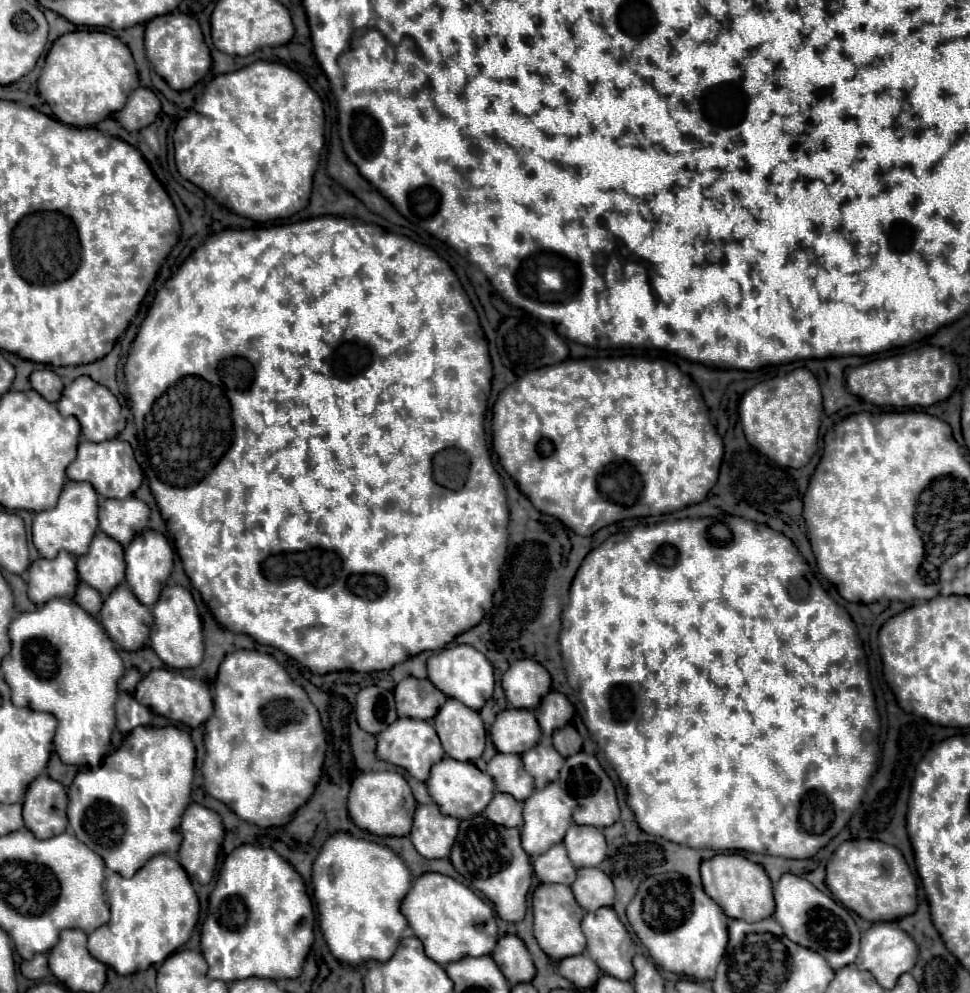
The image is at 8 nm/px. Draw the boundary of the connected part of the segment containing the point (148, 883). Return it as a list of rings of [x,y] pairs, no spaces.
[[[157,854],[133,878],[109,872],[105,878],[105,892],[111,920],[89,934],[87,946],[93,958],[111,966],[119,976],[161,964],[191,938],[199,916],[199,900],[189,876],[175,858]]]

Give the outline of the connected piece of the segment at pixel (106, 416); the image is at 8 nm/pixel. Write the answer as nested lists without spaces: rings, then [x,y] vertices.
[[[89,376],[75,378],[69,386],[65,386],[57,408],[63,416],[75,416],[81,424],[81,432],[89,442],[105,442],[109,438],[115,438],[119,434],[119,418],[121,418],[121,406],[117,398],[101,384],[93,382]]]

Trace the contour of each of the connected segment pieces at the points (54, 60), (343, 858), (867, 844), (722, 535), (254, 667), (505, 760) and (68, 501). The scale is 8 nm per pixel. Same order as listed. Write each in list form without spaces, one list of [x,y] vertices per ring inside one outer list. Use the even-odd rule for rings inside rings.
[[[75,30],[59,36],[37,80],[39,94],[51,106],[55,118],[71,126],[93,126],[109,114],[119,112],[137,86],[137,68],[129,48],[111,34],[89,30]]]
[[[335,832],[321,848],[317,860],[313,862],[313,896],[319,910],[319,926],[331,954],[345,964],[359,964],[365,960],[387,962],[397,942],[403,938],[407,920],[399,912],[403,896],[411,888],[411,872],[405,862],[389,848],[353,838],[347,832]]]
[[[875,840],[843,842],[827,862],[825,884],[833,898],[869,922],[891,922],[917,908],[915,876],[895,846]]]
[[[721,516],[721,518],[685,518],[685,520],[664,521],[653,525],[637,525],[627,532],[621,532],[610,536],[601,546],[591,550],[583,564],[579,566],[573,584],[569,590],[569,604],[561,614],[563,630],[561,630],[561,656],[565,672],[569,682],[575,686],[575,704],[577,713],[582,717],[591,738],[597,742],[597,746],[603,750],[607,762],[611,768],[619,774],[619,780],[623,788],[627,790],[627,804],[635,812],[635,818],[647,834],[657,834],[659,838],[685,844],[691,848],[709,848],[709,850],[745,850],[745,852],[755,852],[755,854],[769,854],[769,856],[781,856],[781,858],[811,858],[821,850],[823,846],[829,844],[833,836],[837,836],[853,812],[859,808],[861,798],[865,794],[865,788],[869,784],[869,778],[873,774],[875,766],[875,752],[877,752],[877,734],[879,734],[879,714],[875,708],[875,698],[870,686],[868,677],[867,660],[862,650],[861,643],[857,636],[855,622],[851,616],[837,606],[829,594],[821,588],[819,580],[811,574],[809,564],[805,558],[799,554],[795,544],[781,532],[765,526],[765,524],[755,524],[751,520],[739,518],[739,516]]]
[[[237,650],[229,654],[219,666],[219,674],[214,680],[213,691],[215,691],[213,696],[215,712],[213,712],[213,718],[205,722],[207,756],[201,770],[205,778],[205,790],[213,798],[227,804],[241,820],[253,822],[261,828],[287,824],[293,812],[309,800],[321,776],[327,743],[318,710],[312,702],[309,702],[305,690],[289,678],[287,670],[273,656],[261,654],[257,650]]]
[[[495,754],[491,762],[487,762],[485,770],[499,792],[507,792],[517,802],[523,802],[533,792],[533,778],[521,766],[521,758],[517,754]]]
[[[67,482],[63,486],[57,506],[35,514],[31,528],[33,544],[43,558],[55,558],[59,550],[67,550],[73,556],[85,554],[95,532],[97,532],[97,492],[89,482]]]

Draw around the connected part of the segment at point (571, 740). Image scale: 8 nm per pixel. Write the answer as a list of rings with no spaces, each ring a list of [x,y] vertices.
[[[565,726],[565,728],[559,728],[553,732],[553,748],[563,756],[573,756],[581,750],[581,744],[583,744],[583,738],[579,736],[579,732],[573,728],[573,726]]]

